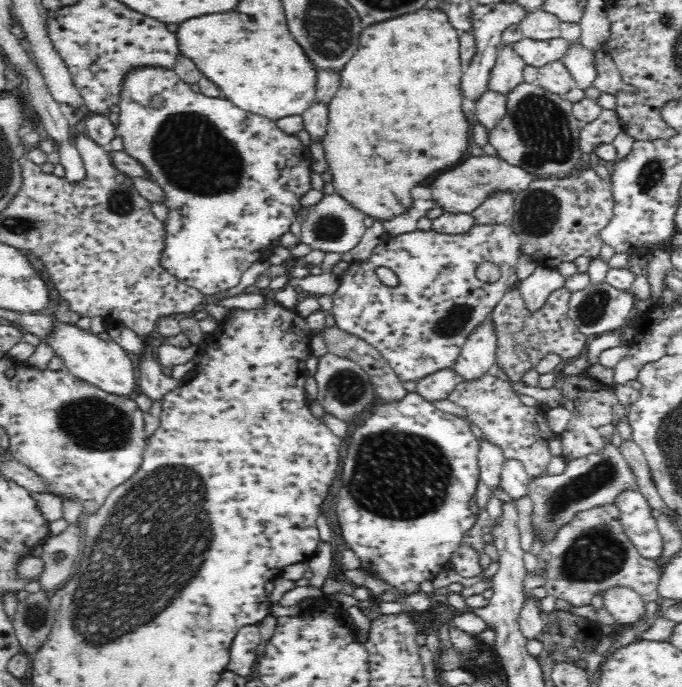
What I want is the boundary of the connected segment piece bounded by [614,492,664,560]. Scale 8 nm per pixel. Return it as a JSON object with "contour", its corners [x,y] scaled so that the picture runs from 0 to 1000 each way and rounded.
{"contour":[[[915,716],[900,734],[912,744],[915,773],[935,803],[944,812],[965,815],[974,798],[972,782],[949,728],[938,716]]]}

